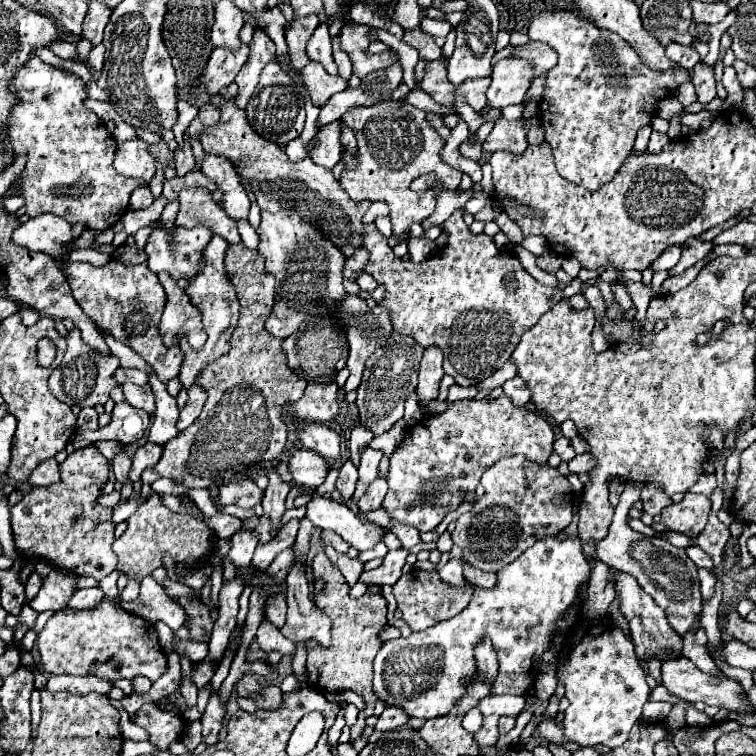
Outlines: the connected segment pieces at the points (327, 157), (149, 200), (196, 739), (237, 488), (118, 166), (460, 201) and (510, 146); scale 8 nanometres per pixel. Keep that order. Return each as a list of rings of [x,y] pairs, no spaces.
[[[339,120],[323,126],[317,132],[317,146],[311,152],[311,160],[321,164],[323,168],[331,170],[335,164],[341,162],[341,142],[339,142]]]
[[[135,190],[131,194],[131,200],[129,200],[131,208],[133,210],[143,210],[143,208],[149,208],[153,204],[153,194],[149,190]]]
[[[195,720],[195,722],[189,722],[189,726],[185,726],[185,732],[183,732],[183,744],[189,748],[189,752],[193,752],[197,748],[197,744],[203,740],[203,734],[201,734],[201,722]]]
[[[253,480],[231,482],[231,484],[225,484],[225,486],[219,486],[217,490],[219,490],[219,494],[217,494],[219,506],[235,504],[239,508],[253,510],[263,500],[263,490]]]
[[[143,140],[119,144],[115,154],[115,170],[119,174],[149,182],[155,174],[155,162],[153,156],[147,152],[147,144]]]
[[[473,188],[469,190],[441,190],[439,196],[437,196],[437,206],[435,206],[435,212],[423,222],[423,228],[429,228],[431,224],[443,224],[445,218],[457,210],[457,208],[465,208],[465,204],[471,200],[473,196]]]
[[[499,120],[491,134],[487,136],[487,140],[483,142],[483,152],[493,154],[497,150],[507,150],[513,156],[523,154],[527,148],[527,140],[525,140],[525,130],[523,130],[523,120],[517,122],[509,122],[509,120]]]

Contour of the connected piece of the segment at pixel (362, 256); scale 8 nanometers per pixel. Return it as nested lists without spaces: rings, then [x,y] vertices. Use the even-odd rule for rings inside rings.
[[[359,248],[351,258],[345,260],[345,270],[343,270],[343,276],[357,282],[359,274],[363,274],[363,266],[367,266],[367,250]]]

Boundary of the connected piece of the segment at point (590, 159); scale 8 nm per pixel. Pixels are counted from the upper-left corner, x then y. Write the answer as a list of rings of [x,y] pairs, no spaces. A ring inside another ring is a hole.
[[[541,12],[533,18],[527,34],[531,40],[539,40],[551,46],[559,56],[557,66],[547,70],[545,88],[539,102],[539,116],[541,126],[545,130],[545,142],[553,148],[557,170],[565,180],[573,184],[581,184],[587,190],[599,190],[611,178],[615,178],[623,162],[629,158],[637,132],[643,126],[649,126],[657,116],[657,100],[663,96],[671,96],[673,90],[689,82],[691,76],[681,66],[675,66],[675,70],[665,72],[643,66],[639,54],[635,54],[629,42],[625,42],[609,30],[597,28],[595,24],[579,18],[575,12]]]

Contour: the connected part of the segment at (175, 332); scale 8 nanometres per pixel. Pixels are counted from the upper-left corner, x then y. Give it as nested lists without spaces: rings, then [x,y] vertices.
[[[159,272],[159,280],[167,292],[167,306],[159,322],[163,344],[171,348],[175,342],[179,342],[179,334],[187,334],[187,342],[193,350],[203,348],[207,334],[201,324],[201,314],[167,272]]]

